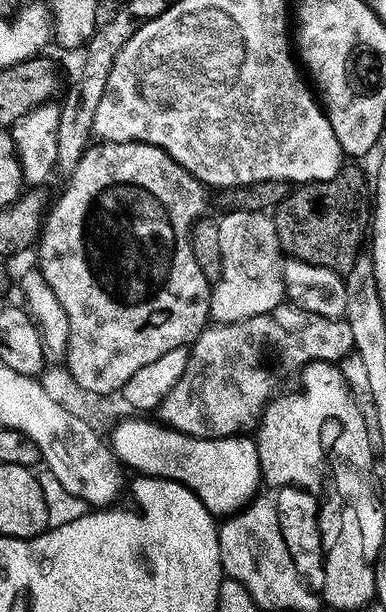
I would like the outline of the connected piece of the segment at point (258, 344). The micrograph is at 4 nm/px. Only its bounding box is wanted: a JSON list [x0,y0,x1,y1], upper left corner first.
[159,306,354,439]

